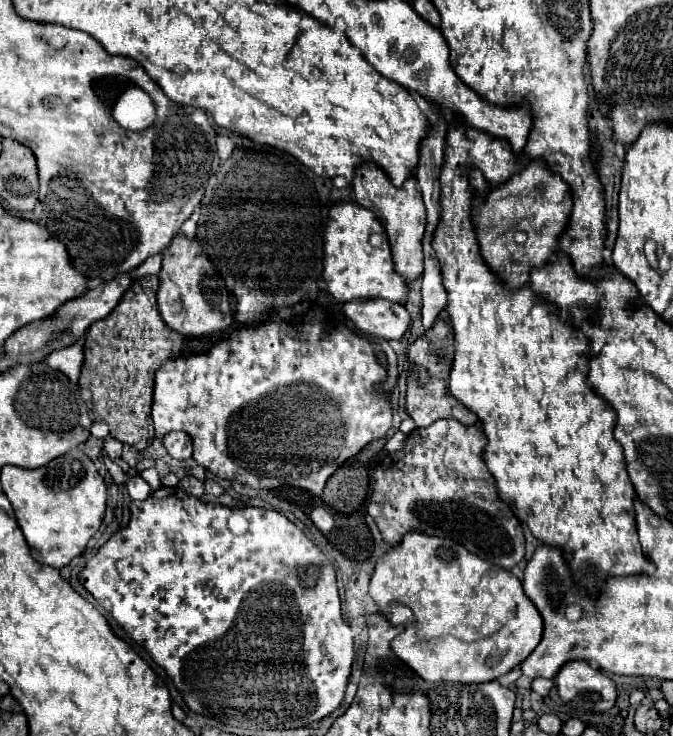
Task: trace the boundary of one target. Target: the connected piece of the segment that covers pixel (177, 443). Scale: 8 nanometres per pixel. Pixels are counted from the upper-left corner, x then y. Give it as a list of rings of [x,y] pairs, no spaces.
[[[170,432],[162,438],[164,448],[176,460],[186,460],[192,456],[192,438],[186,432]]]

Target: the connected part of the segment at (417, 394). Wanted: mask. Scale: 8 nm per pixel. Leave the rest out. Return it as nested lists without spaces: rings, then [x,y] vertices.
[[[438,320],[432,330],[420,336],[408,352],[410,372],[408,372],[408,396],[406,396],[406,410],[410,418],[416,422],[418,428],[426,428],[440,418],[456,418],[462,424],[476,424],[478,416],[462,406],[450,392],[448,392],[448,374],[454,360],[454,332],[444,322]]]

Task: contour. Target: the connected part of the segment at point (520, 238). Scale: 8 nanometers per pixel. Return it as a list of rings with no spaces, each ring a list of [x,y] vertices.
[[[544,162],[528,164],[522,172],[514,174],[506,184],[492,188],[490,194],[474,202],[472,220],[478,224],[476,234],[486,264],[498,274],[500,280],[506,282],[508,288],[526,286],[530,280],[530,272],[534,268],[542,268],[548,262],[548,258],[558,250],[558,238],[568,226],[570,210],[572,210],[572,196],[568,184],[562,178],[558,178],[558,174],[552,174],[544,166]]]

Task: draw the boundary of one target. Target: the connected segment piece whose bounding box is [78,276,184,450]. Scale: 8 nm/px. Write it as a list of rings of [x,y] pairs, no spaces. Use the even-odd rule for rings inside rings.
[[[144,276],[130,286],[120,304],[104,320],[90,326],[84,344],[84,366],[80,374],[80,388],[92,392],[94,420],[110,426],[112,438],[136,450],[146,450],[154,438],[152,428],[152,392],[154,372],[168,360],[182,352],[184,338],[174,334],[160,318],[156,306],[158,278]]]

